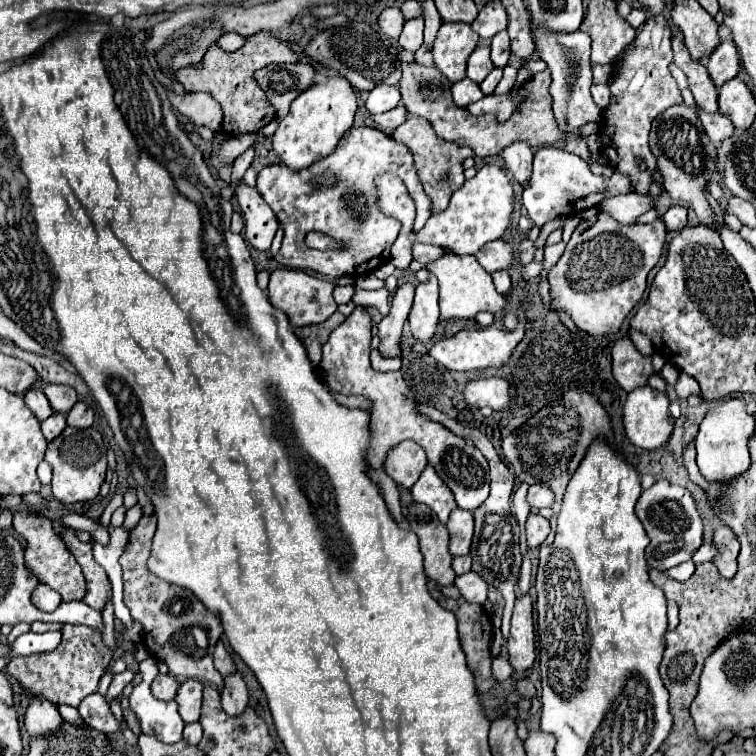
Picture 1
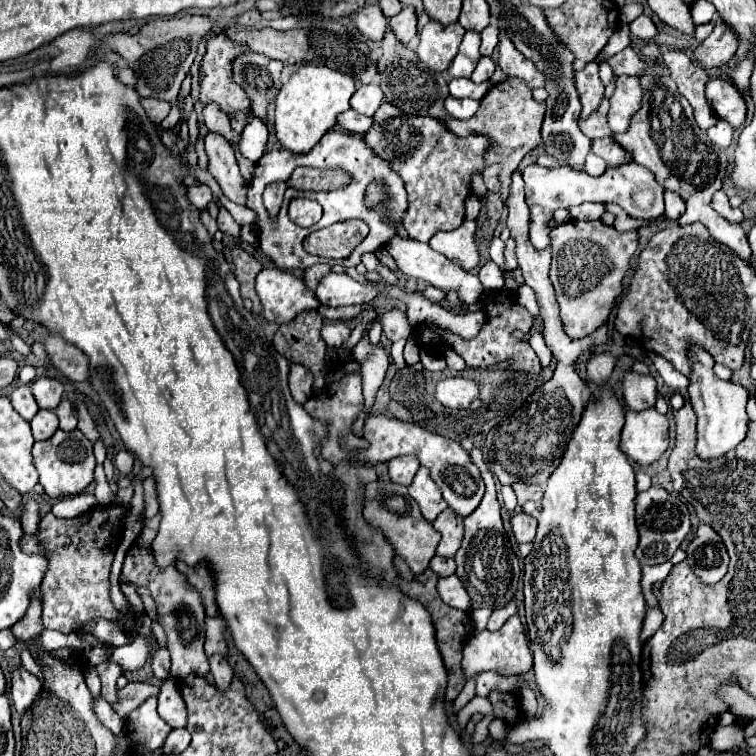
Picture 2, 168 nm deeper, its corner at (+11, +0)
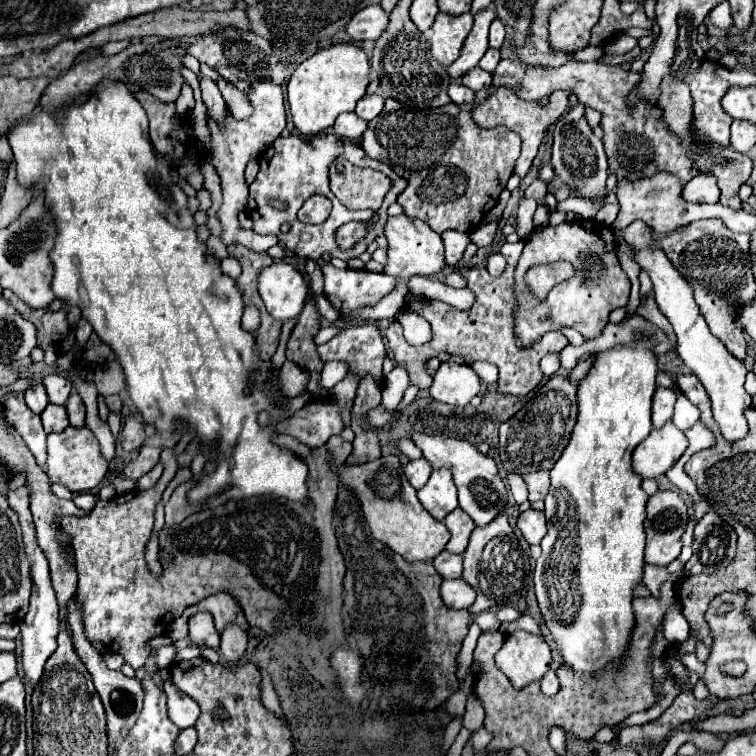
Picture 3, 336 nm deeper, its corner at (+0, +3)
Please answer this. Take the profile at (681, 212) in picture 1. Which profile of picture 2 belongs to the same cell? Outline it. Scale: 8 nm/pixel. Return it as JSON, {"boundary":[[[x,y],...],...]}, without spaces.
{"boundary":[[[665,193],[665,217],[669,221],[677,221],[685,213],[685,203],[675,193]]]}

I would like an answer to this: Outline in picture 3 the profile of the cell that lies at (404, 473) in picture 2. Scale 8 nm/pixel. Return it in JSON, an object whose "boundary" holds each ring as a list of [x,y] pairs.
{"boundary":[[[420,458],[420,460],[410,460],[410,462],[404,466],[404,472],[406,472],[406,476],[408,476],[408,482],[410,482],[416,490],[420,490],[420,488],[428,482],[428,478],[430,478],[430,474],[432,474],[432,466],[430,466],[428,460],[424,460],[424,458]]]}

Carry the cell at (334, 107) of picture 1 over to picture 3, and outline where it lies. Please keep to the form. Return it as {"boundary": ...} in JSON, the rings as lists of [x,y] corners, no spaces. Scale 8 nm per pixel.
{"boundary":[[[336,44],[332,48],[320,50],[308,60],[304,60],[292,74],[288,82],[288,104],[294,126],[304,136],[320,134],[330,128],[338,114],[352,112],[356,102],[366,94],[368,86],[368,56],[362,48],[354,44]]]}

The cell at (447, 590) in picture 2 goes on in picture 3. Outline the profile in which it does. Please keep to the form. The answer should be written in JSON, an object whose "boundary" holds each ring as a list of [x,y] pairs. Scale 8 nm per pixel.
{"boundary":[[[458,578],[458,580],[444,580],[440,586],[440,596],[446,606],[470,608],[476,592],[462,578]]]}

